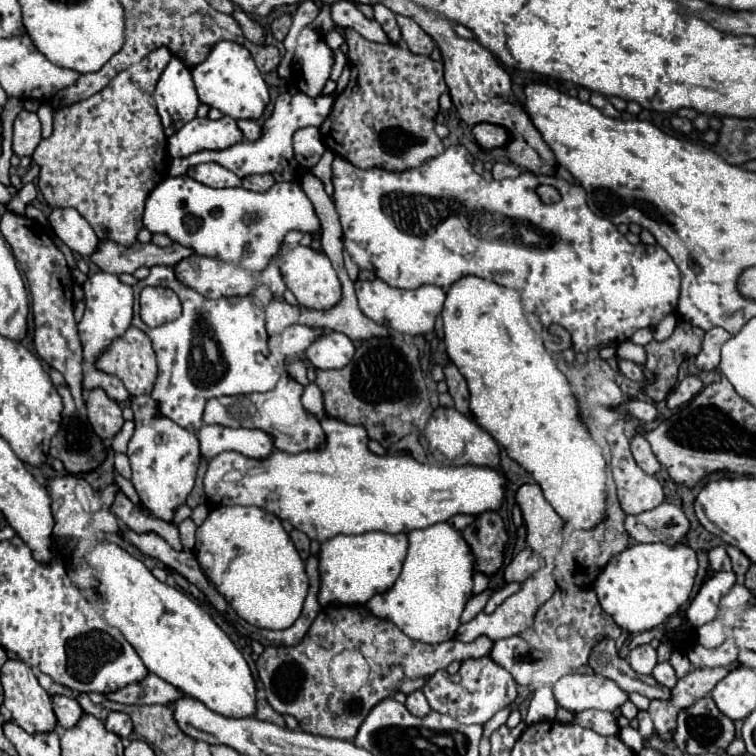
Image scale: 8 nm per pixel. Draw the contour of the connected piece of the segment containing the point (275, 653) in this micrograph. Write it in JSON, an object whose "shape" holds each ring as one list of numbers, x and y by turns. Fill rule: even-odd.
{"shape":[[327,605,319,611,317,619,299,645,265,647,265,651,257,659,257,671,259,679,263,681,267,701,277,713,293,715,299,721,301,729,307,733,353,741,361,723,377,703,393,697,396,692,409,695,411,691,421,689,435,671,445,669,451,661,489,657,491,649,493,641,485,635,471,643,459,643,455,639,435,645,419,643,403,635,403,631,399,631,399,627,395,627,391,621,371,615,365,605],[331,679,341,691,331,683]]}

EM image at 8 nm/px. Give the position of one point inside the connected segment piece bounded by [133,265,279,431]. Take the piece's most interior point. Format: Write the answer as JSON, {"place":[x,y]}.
{"place":[214,348]}

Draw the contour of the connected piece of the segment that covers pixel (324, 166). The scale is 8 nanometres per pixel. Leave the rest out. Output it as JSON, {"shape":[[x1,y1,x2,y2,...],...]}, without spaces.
{"shape":[[325,151,323,157,321,157,321,161,319,161,315,167,311,167,309,171,311,171,317,179,323,181,327,195,333,199,333,185,331,185,331,171,333,171,333,169,331,169,331,161,333,161,331,151]]}

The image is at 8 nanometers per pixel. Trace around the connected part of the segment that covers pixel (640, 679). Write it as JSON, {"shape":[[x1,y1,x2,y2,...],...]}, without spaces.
{"shape":[[603,639,599,645,593,647,589,665,593,667,595,673,613,679,623,691,637,691,639,695,645,695,647,699,671,699,671,691,657,683,653,677,645,677,635,673,625,659,617,655,615,641,613,639]]}

